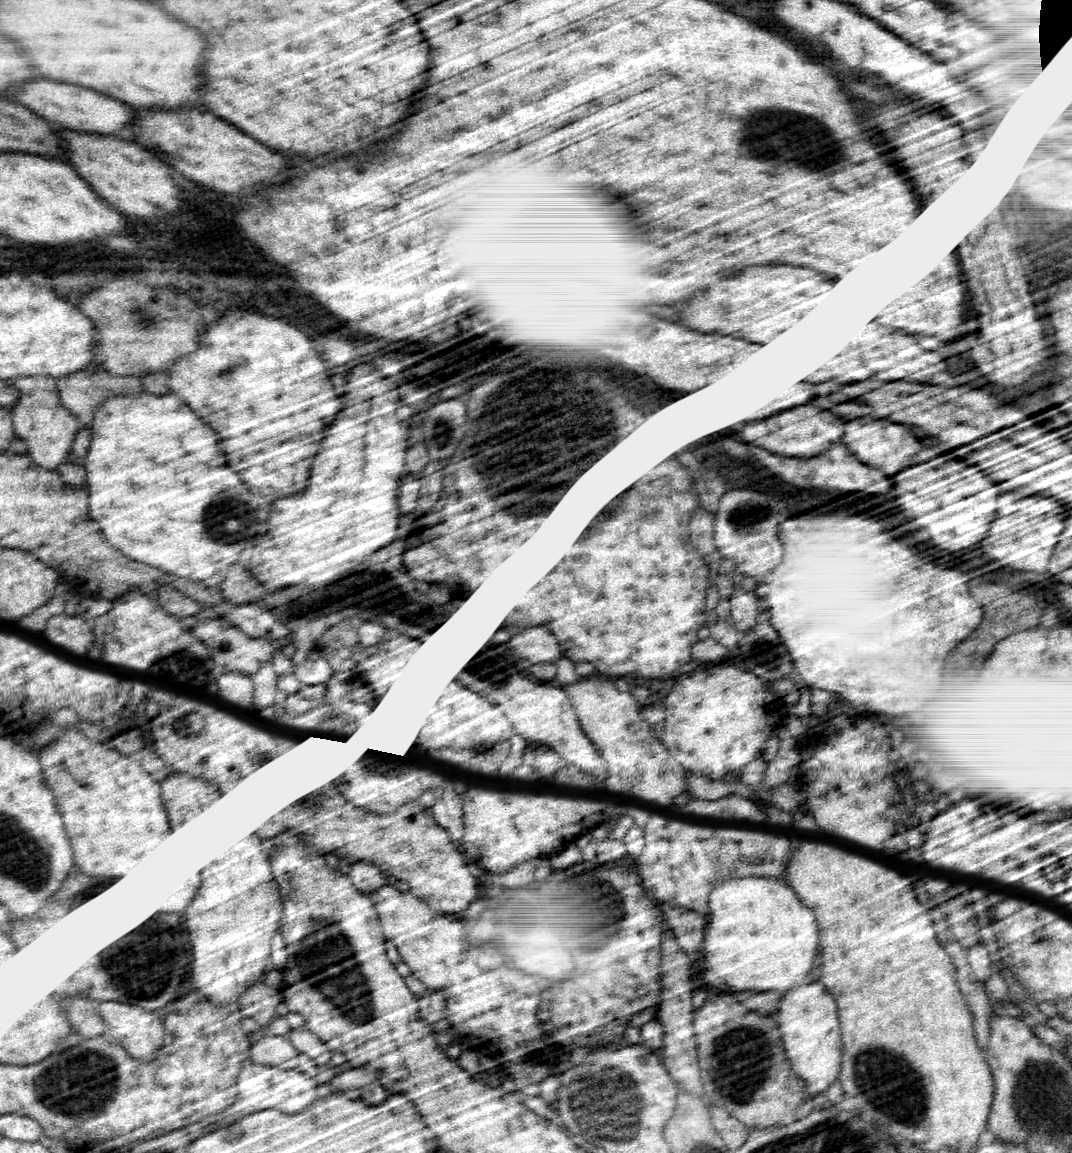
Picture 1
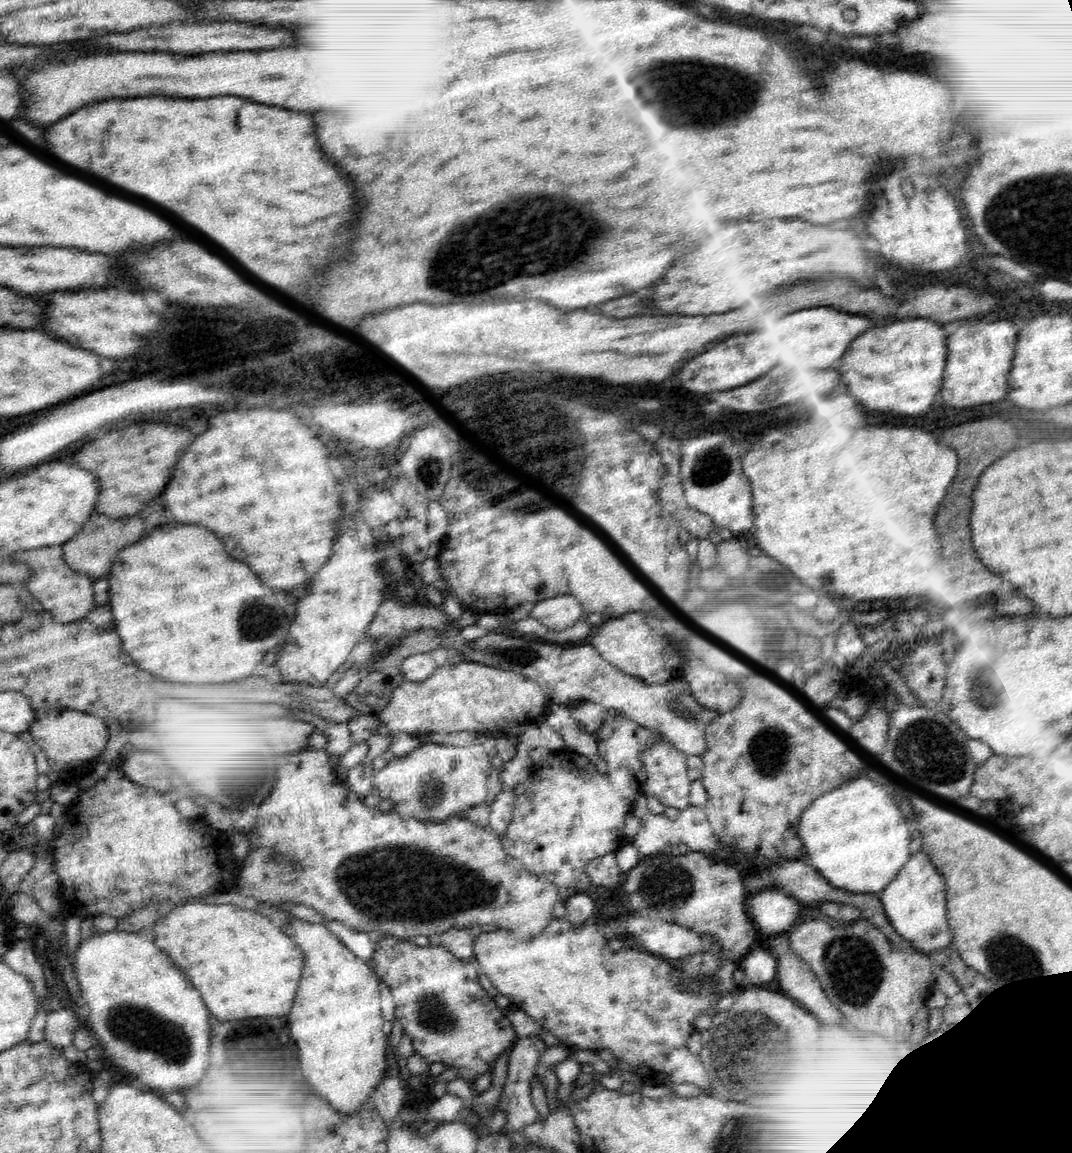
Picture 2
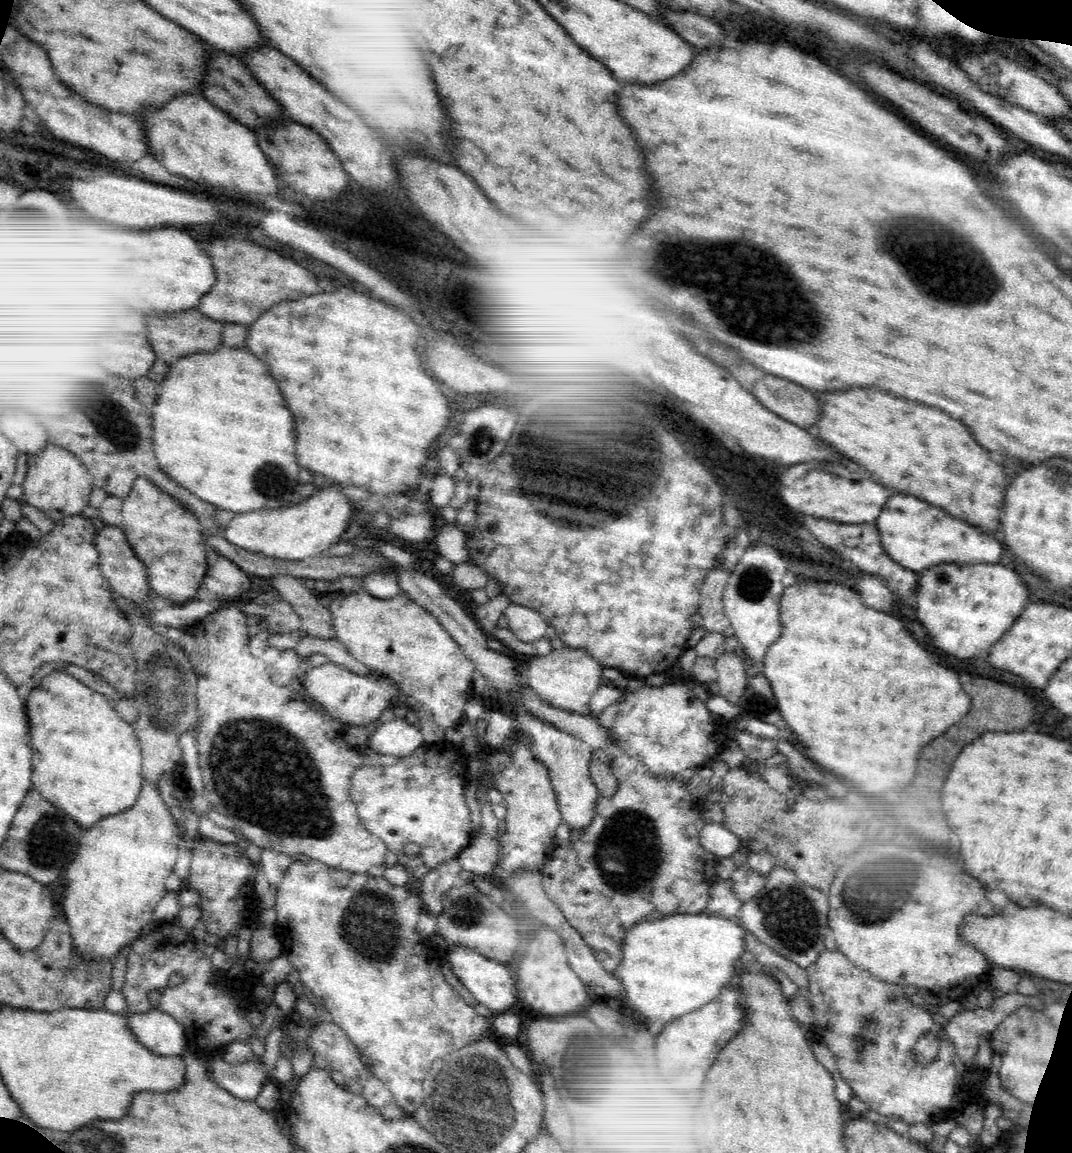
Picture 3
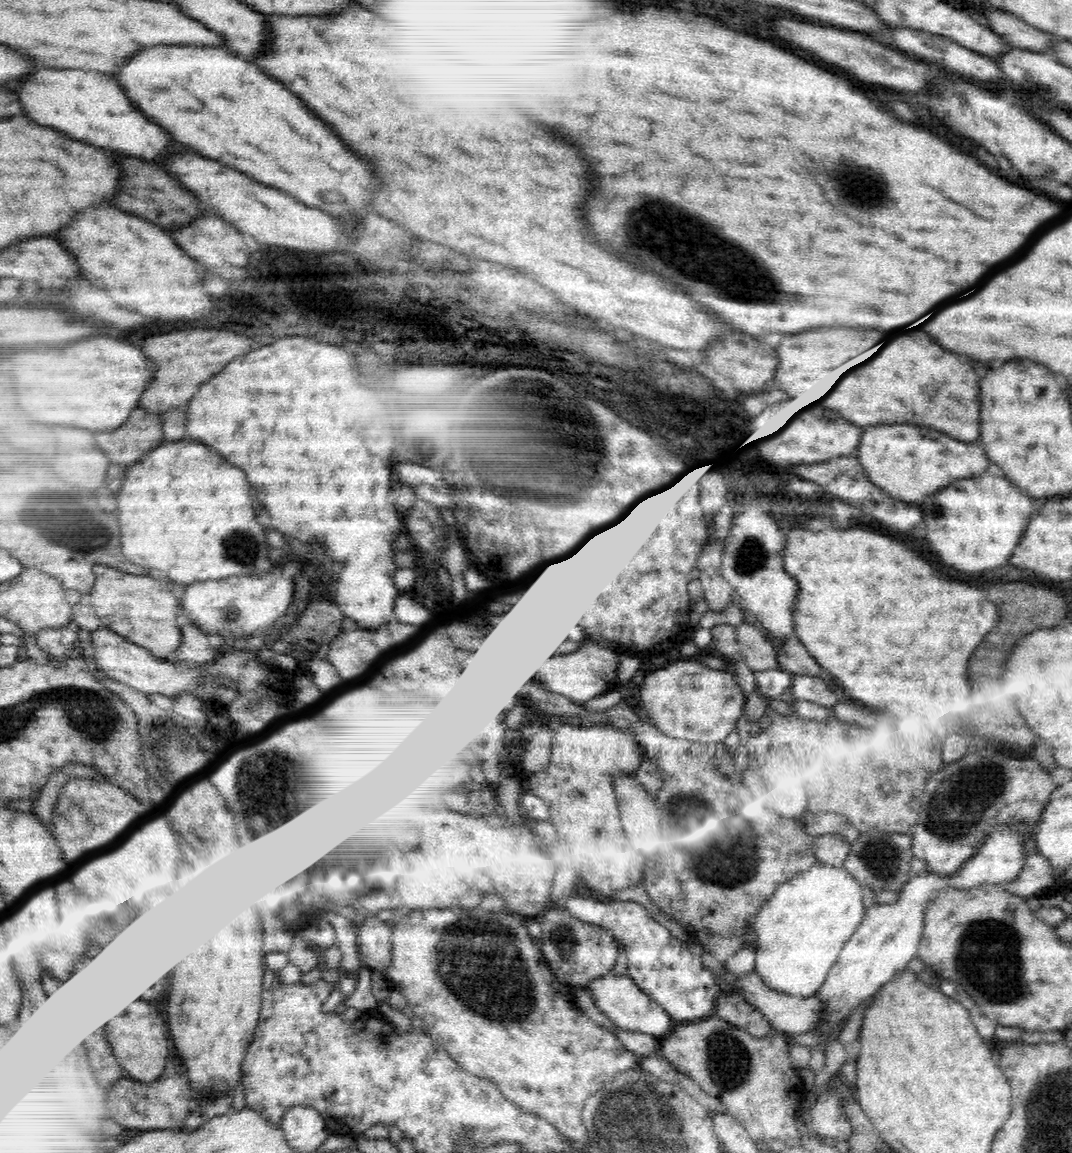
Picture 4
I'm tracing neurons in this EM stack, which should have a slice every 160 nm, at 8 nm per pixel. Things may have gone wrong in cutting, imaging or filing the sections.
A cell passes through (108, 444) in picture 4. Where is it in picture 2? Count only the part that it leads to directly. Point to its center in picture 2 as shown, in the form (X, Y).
(99, 542)

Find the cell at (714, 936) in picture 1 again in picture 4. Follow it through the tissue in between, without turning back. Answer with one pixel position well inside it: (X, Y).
(799, 935)

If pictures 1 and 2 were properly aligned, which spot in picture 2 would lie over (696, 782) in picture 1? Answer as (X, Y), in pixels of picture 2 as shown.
(739, 682)

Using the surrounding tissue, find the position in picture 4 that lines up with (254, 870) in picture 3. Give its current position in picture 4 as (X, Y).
(347, 929)

